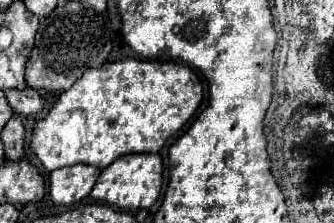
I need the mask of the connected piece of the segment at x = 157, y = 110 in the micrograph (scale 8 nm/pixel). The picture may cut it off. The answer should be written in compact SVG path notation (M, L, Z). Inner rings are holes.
M121 59L121 61L105 63L99 69L87 69L71 89L59 95L49 115L43 121L39 121L33 131L31 147L41 159L43 167L47 171L53 171L51 199L59 205L77 203L91 193L101 169L111 165L117 157L129 153L157 153L165 145L165 141L189 121L189 117L199 107L201 99L203 99L203 85L197 73L191 67L173 61Z

